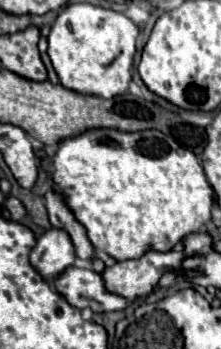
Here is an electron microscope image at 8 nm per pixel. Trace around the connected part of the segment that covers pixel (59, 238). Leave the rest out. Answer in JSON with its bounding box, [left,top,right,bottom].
[30,228,76,282]

